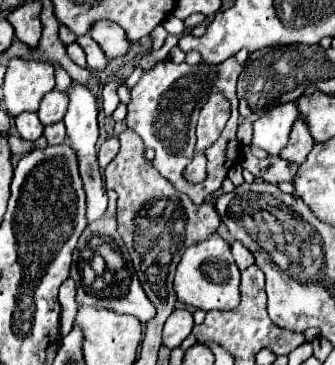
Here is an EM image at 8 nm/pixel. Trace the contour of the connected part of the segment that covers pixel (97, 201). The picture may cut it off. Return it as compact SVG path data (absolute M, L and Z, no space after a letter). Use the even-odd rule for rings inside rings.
M72 83L70 87L70 105L68 105L68 113L64 117L66 123L66 133L70 139L70 145L78 157L78 169L80 169L80 177L84 183L84 191L86 191L86 217L88 223L102 219L108 207L108 197L106 197L106 189L104 189L104 181L102 181L102 173L96 161L96 139L98 139L98 105L94 95L90 93L88 87Z

